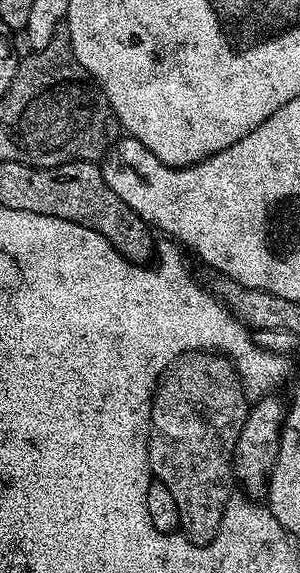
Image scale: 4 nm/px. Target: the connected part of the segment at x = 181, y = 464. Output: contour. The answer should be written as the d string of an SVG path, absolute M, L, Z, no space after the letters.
M191 351L183 354L160 378L151 404L151 439L148 458L154 481L165 484L186 526L216 526L233 497L233 450L247 419L249 398L234 363L217 352Z

